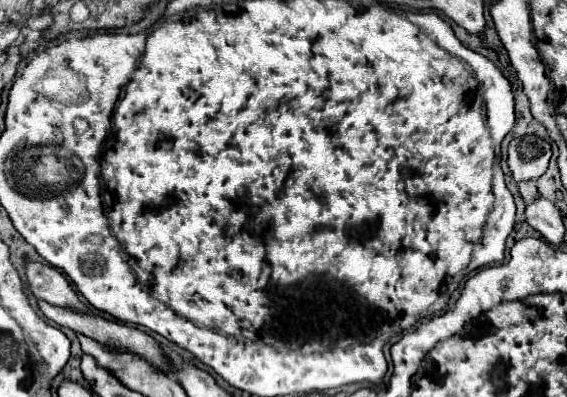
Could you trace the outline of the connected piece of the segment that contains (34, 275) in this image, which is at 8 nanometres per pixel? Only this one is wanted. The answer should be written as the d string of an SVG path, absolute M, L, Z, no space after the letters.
M28 263L26 277L32 293L50 305L62 305L66 309L74 309L80 313L90 313L90 309L78 299L74 289L68 285L64 275L50 265L44 263Z

